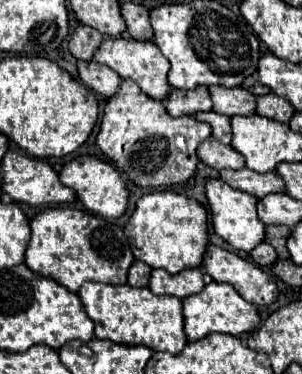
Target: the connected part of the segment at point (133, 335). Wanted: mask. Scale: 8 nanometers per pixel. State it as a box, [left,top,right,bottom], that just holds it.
[78,281,188,353]

